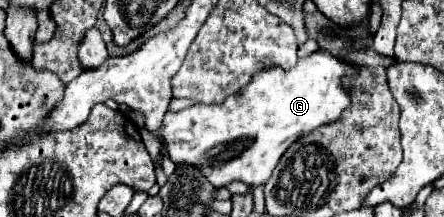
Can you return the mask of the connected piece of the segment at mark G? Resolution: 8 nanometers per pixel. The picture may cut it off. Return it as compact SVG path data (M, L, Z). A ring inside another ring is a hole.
M316 51L288 71L282 67L258 71L252 83L244 87L244 93L230 95L222 105L200 103L182 111L166 111L160 131L168 139L170 159L176 165L200 169L216 189L228 187L232 181L242 181L250 187L264 185L278 159L300 135L340 117L350 103L340 77L356 75L356 71L358 67Z

